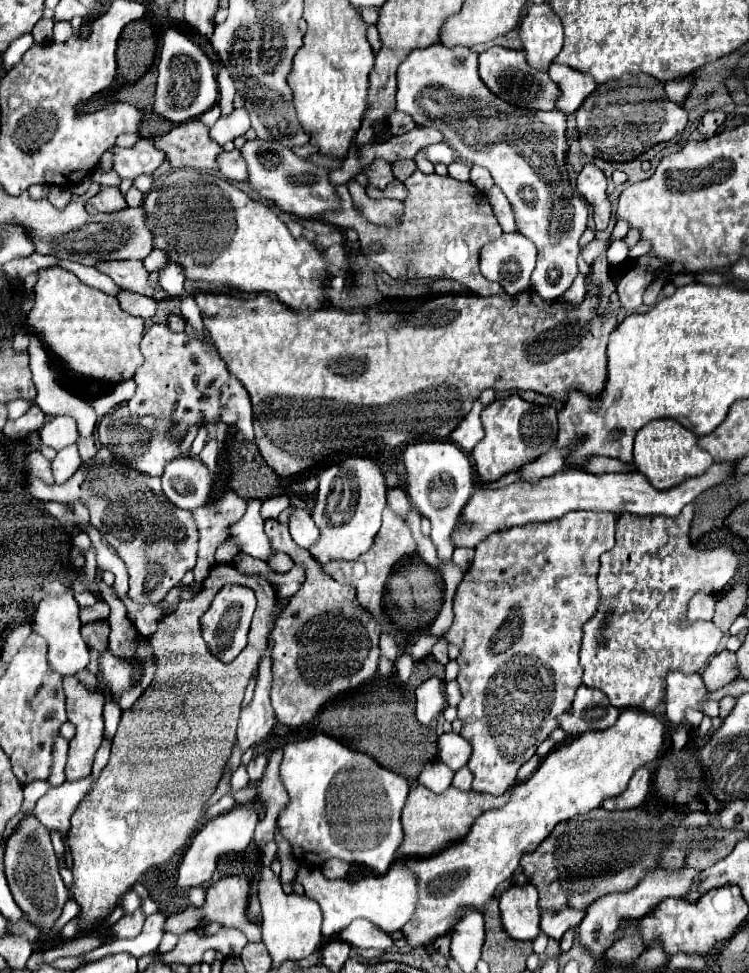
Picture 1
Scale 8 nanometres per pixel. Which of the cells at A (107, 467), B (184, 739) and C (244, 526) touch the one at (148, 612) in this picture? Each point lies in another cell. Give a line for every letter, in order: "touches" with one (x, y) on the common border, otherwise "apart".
A: touches (140, 602)
B: touches (157, 626)
C: apart

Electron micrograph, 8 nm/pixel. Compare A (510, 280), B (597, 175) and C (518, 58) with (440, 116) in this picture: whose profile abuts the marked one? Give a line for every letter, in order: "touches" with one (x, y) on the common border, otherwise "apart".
A: touches (536, 254)
B: touches (582, 196)
C: touches (490, 89)

